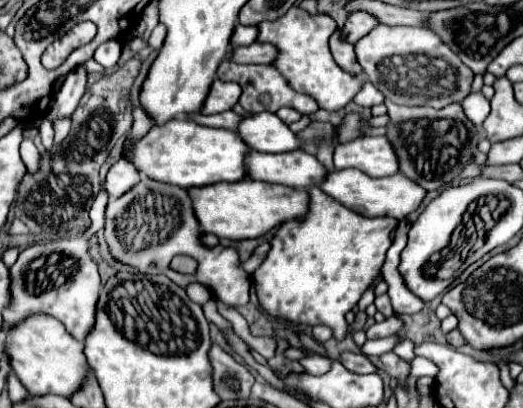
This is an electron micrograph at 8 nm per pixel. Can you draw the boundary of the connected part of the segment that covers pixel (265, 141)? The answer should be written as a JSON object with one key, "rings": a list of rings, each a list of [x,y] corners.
{"rings":[[[257,113],[241,121],[237,129],[247,145],[263,153],[287,153],[303,147],[299,135],[295,135],[275,113]]]}

